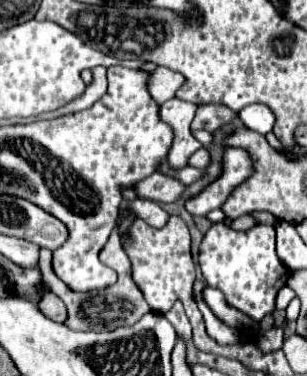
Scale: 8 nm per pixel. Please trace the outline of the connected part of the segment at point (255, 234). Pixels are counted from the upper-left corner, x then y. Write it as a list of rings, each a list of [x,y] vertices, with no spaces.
[[[214,223],[200,243],[198,265],[206,283],[220,289],[226,301],[252,321],[260,321],[264,315],[274,311],[276,293],[286,285],[290,275],[276,255],[276,231],[272,225],[256,225],[246,231],[234,231],[226,223]]]

